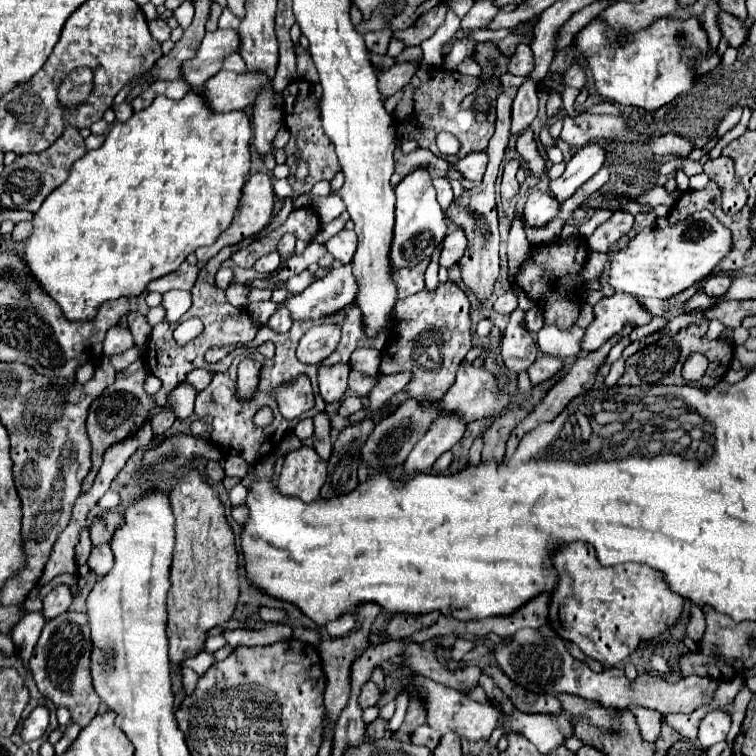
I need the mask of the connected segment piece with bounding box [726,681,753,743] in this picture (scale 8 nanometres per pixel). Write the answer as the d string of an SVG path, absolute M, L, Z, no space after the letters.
M744 681L740 691L735 697L734 706L731 713L731 728L726 738L727 742L733 743L736 736L739 734L747 706L752 696L753 693Z

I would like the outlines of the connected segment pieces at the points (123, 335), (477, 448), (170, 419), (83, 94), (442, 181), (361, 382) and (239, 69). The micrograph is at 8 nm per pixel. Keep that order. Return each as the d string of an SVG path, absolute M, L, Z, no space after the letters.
M114 326L106 332L106 340L104 340L104 354L106 356L114 356L114 354L122 354L128 348L134 346L134 338L130 334L130 330Z
M483 436L477 437L477 439L474 441L470 452L469 452L469 458L467 462L467 466L477 466L481 460L481 453L483 449Z
M170 410L155 414L150 421L153 436L159 436L160 434L166 432L166 430L172 426L175 420L176 415Z
M76 68L72 70L58 88L58 100L64 110L76 110L84 100L88 100L92 92L92 70Z
M436 178L434 188L436 188L436 194L438 194L438 204L442 206L442 210L446 210L448 204L452 202L452 198L454 198L452 188L450 188L450 180L448 178Z
M350 370L350 392L356 394L356 396L368 396L368 392L372 390L372 386L376 384L376 378L370 378L370 376L364 376L356 370Z
M230 54L230 56L224 60L224 68L226 68L226 70L234 70L236 74L246 72L246 66L244 66L244 60L242 60L240 54Z

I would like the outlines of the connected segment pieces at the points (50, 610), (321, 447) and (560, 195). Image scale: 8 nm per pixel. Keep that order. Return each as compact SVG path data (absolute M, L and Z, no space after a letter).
M68 586L54 588L42 600L42 604L44 604L44 608L42 608L44 620L52 620L54 616L60 616L64 610L68 610L70 602L72 602L72 596L70 596L70 588Z
M320 412L316 414L314 418L314 434L312 434L312 448L324 458L328 460L330 458L330 450L332 450L332 442L330 442L330 420L326 416L326 412Z
M588 144L580 148L572 160L566 164L566 170L560 178L552 180L548 184L550 194L556 196L556 200L568 200L586 180L590 180L604 164L604 150L596 144Z

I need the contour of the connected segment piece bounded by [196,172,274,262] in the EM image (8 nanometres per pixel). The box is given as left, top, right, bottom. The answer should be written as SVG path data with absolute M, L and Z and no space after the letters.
M262 172L252 174L242 188L240 208L238 208L232 224L224 230L224 234L218 236L218 240L212 246L204 246L204 248L196 250L198 262L208 262L224 246L238 244L240 240L260 232L272 218L272 204L274 204L272 178Z

